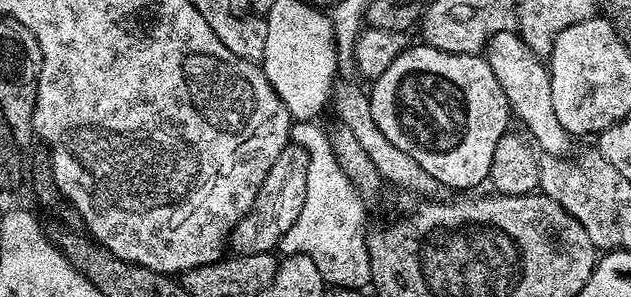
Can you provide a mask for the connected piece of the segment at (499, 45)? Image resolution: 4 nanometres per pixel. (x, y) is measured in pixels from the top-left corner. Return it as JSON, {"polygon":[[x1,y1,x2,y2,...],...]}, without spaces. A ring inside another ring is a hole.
{"polygon":[[501,31,490,37,487,44,487,61,491,69,494,70,494,76,502,87,510,109,514,115,516,112,527,126,528,130,526,129,526,131,538,149,541,152,542,150,547,152,547,156,551,158,568,155,573,140,554,114,553,96,546,65,533,55,516,31]]}

